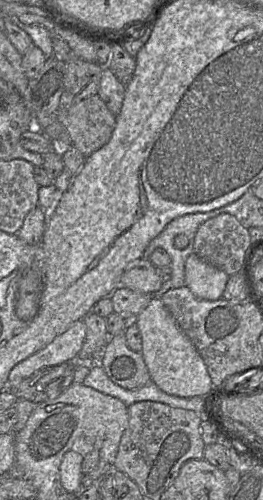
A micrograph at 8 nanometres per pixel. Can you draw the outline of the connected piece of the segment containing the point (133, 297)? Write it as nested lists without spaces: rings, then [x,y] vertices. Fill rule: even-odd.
[[[123,286],[117,287],[110,296],[113,312],[126,321],[126,328],[136,323],[137,316],[152,298],[152,294],[141,293]]]

